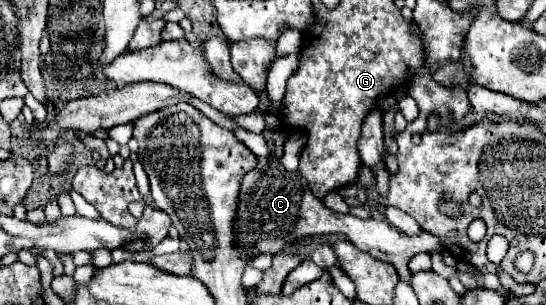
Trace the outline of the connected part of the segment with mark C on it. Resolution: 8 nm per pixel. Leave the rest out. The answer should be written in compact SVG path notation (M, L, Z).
M266 166L260 170L252 170L244 176L242 188L240 188L240 204L238 204L238 220L236 220L236 240L238 246L258 254L276 254L284 246L290 246L294 238L314 236L314 234L334 234L342 232L350 238L350 242L360 248L362 252L368 252L370 256L384 262L390 262L396 266L400 280L408 284L410 268L408 260L418 252L432 252L442 250L440 238L422 232L420 236L408 236L392 228L388 222L378 220L360 220L352 214L338 214L324 206L322 200L318 200L306 180L300 176L300 172L288 172L284 168Z

